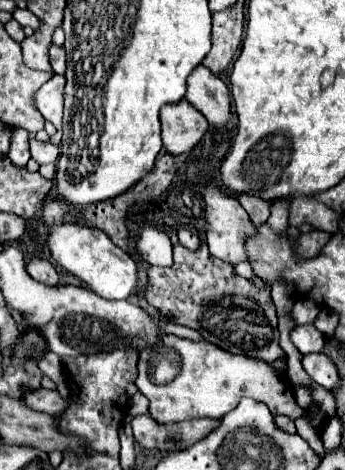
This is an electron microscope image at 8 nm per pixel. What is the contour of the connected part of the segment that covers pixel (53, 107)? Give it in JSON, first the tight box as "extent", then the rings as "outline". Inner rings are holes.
{"extent":[36,76,64,146],"outline":[[[52,76],[36,94],[36,106],[42,112],[46,120],[50,120],[57,128],[56,134],[51,137],[50,142],[57,146],[61,142],[62,131],[60,122],[62,122],[62,108],[64,108],[64,76]]]}

